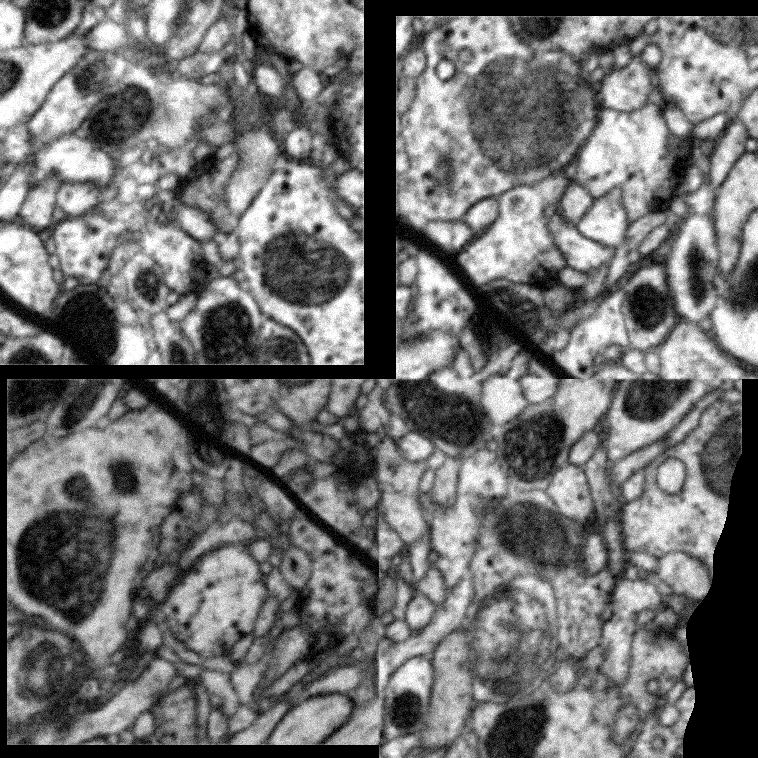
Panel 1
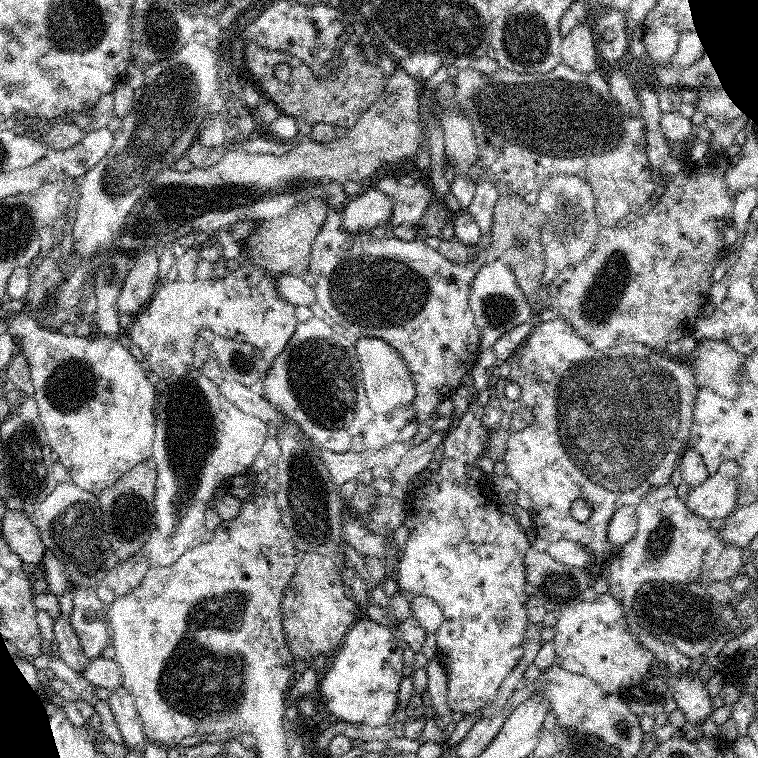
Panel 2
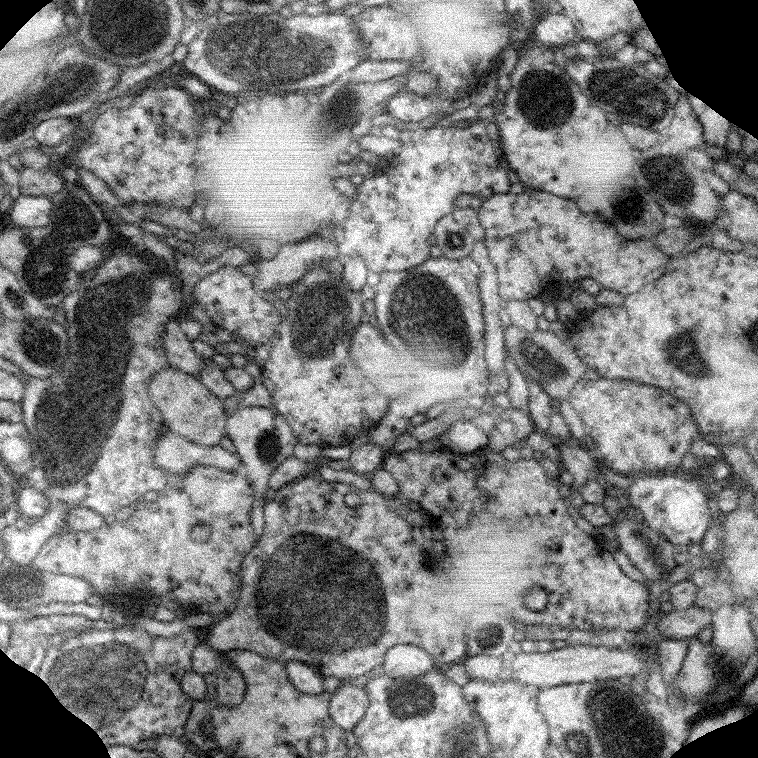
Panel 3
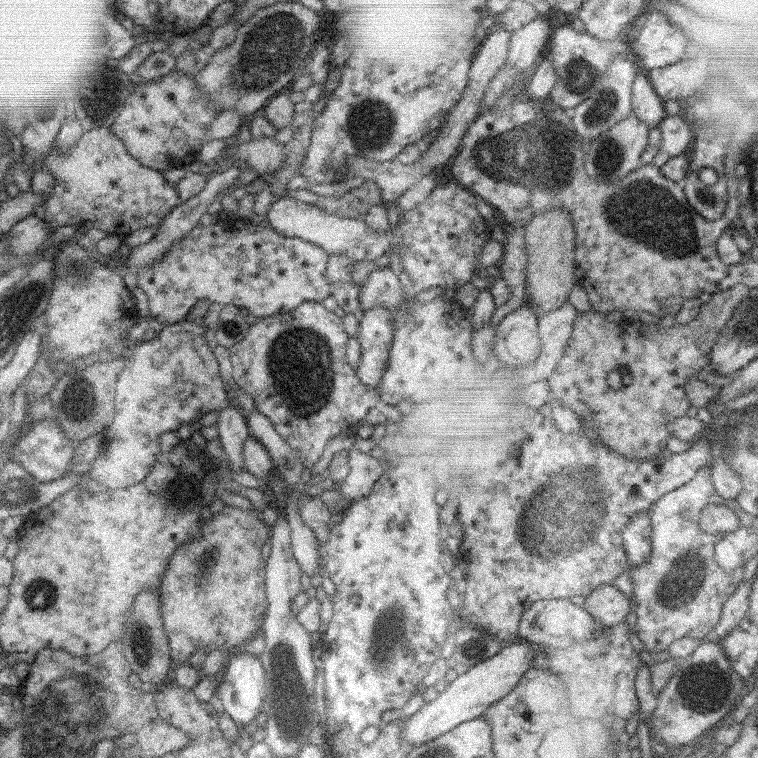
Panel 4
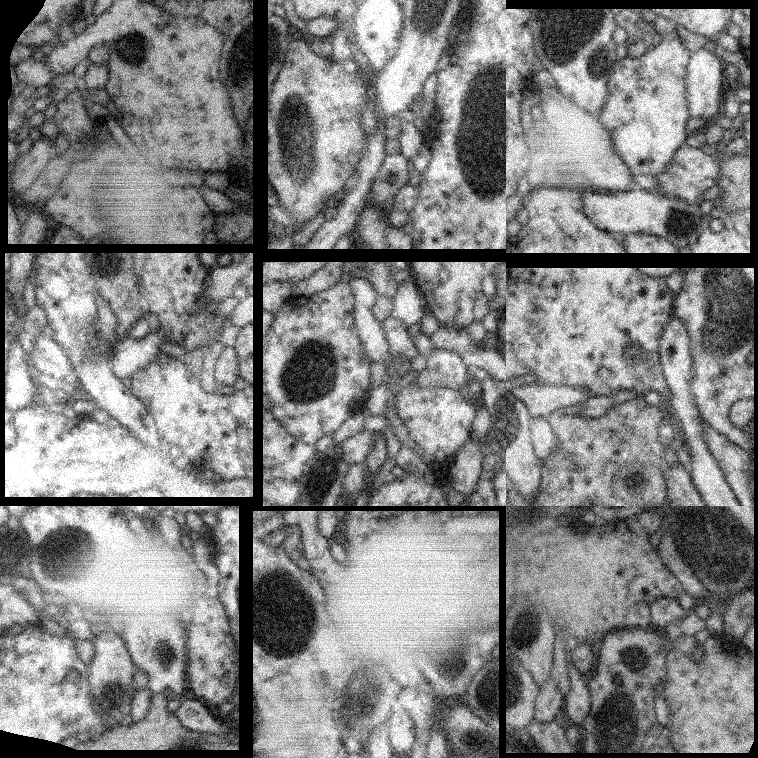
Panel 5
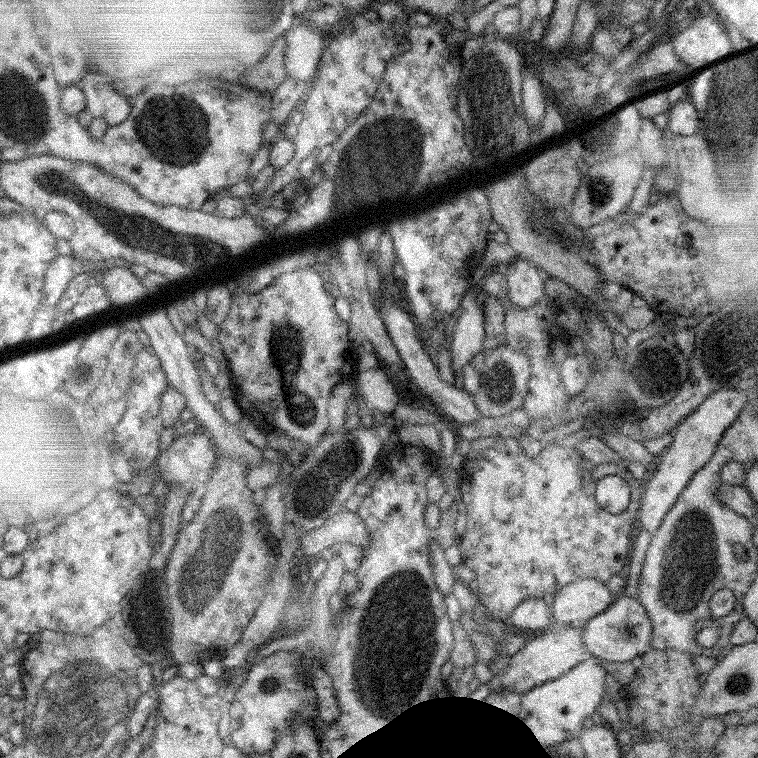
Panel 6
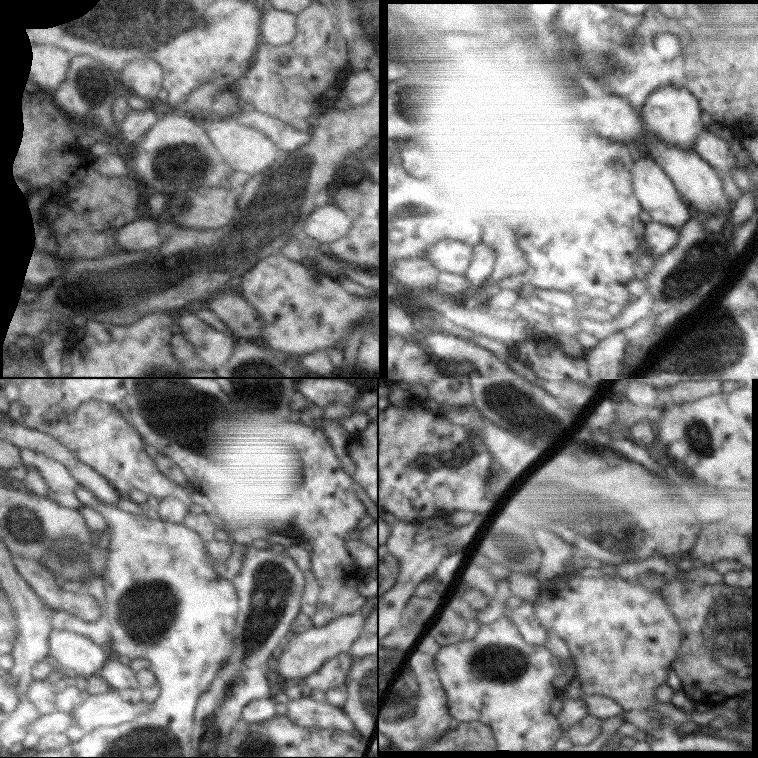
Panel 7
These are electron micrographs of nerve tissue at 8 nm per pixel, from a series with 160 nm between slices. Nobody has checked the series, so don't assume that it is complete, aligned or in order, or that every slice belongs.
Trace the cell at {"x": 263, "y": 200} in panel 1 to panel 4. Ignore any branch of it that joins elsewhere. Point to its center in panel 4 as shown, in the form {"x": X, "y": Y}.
{"x": 432, "y": 356}

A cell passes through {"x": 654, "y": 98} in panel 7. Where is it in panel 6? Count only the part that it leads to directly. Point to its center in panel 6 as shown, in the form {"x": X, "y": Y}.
{"x": 626, "y": 630}

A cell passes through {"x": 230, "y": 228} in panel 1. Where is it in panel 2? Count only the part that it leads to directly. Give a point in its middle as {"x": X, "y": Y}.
{"x": 283, "y": 245}

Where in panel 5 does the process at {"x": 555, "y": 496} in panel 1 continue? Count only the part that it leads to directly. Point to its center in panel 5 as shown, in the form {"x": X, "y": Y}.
{"x": 578, "y": 704}

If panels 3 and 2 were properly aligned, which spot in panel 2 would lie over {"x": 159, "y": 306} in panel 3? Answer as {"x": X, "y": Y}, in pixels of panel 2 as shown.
{"x": 444, "y": 141}

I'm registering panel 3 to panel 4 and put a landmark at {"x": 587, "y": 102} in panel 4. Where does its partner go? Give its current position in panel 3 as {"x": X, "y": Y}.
{"x": 40, "y": 304}

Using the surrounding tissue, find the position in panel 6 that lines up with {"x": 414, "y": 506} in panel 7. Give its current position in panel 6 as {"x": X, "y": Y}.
{"x": 246, "y": 348}

